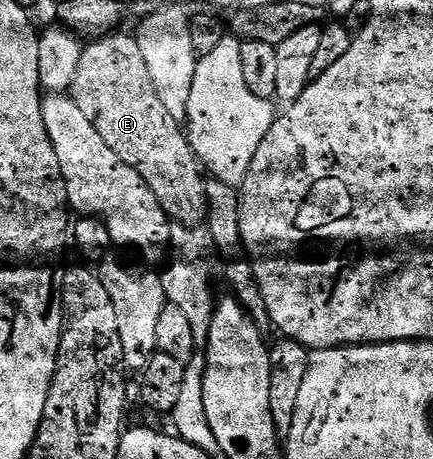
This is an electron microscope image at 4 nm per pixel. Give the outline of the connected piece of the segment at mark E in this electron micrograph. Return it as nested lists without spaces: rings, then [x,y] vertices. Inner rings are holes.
[[[111,34],[103,36],[100,40],[87,43],[82,49],[80,66],[76,66],[76,78],[72,82],[69,95],[74,97],[76,106],[84,110],[88,122],[96,126],[96,134],[116,150],[120,162],[132,166],[144,182],[156,194],[162,209],[171,221],[179,225],[198,226],[198,223],[207,219],[206,211],[206,182],[204,169],[197,154],[192,150],[190,137],[184,131],[183,125],[178,123],[168,109],[160,102],[160,97],[156,94],[156,86],[153,85],[152,77],[148,74],[147,63],[144,54],[140,52],[133,35],[118,36],[122,34]]]

